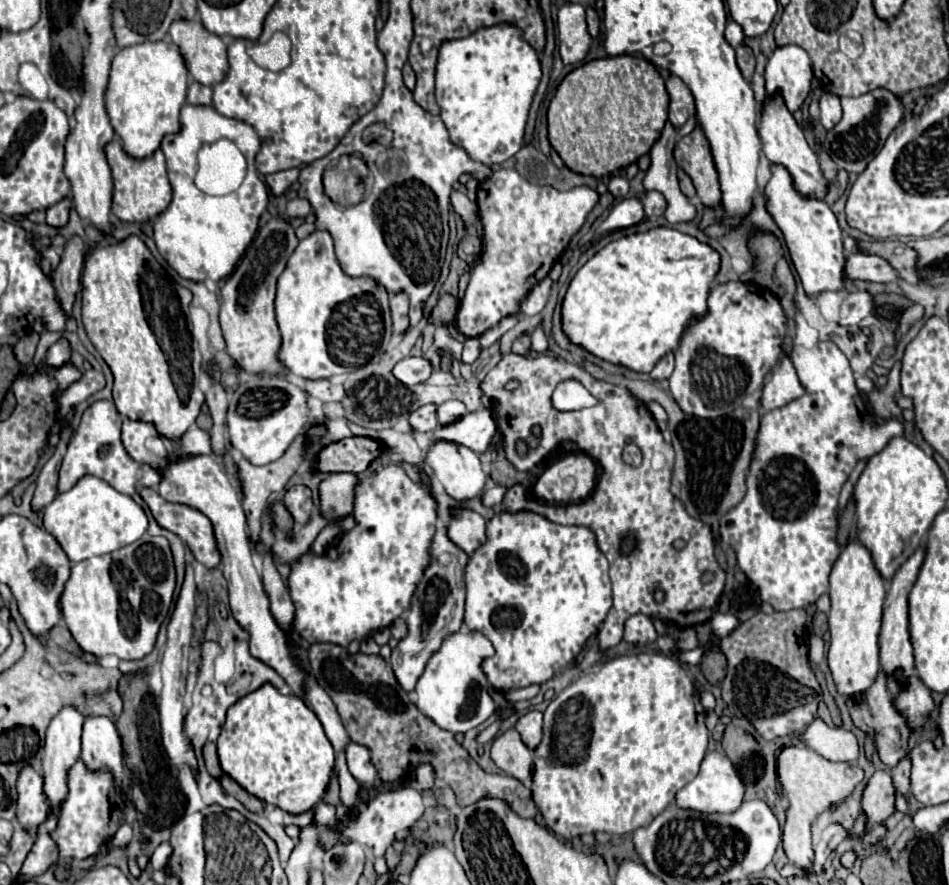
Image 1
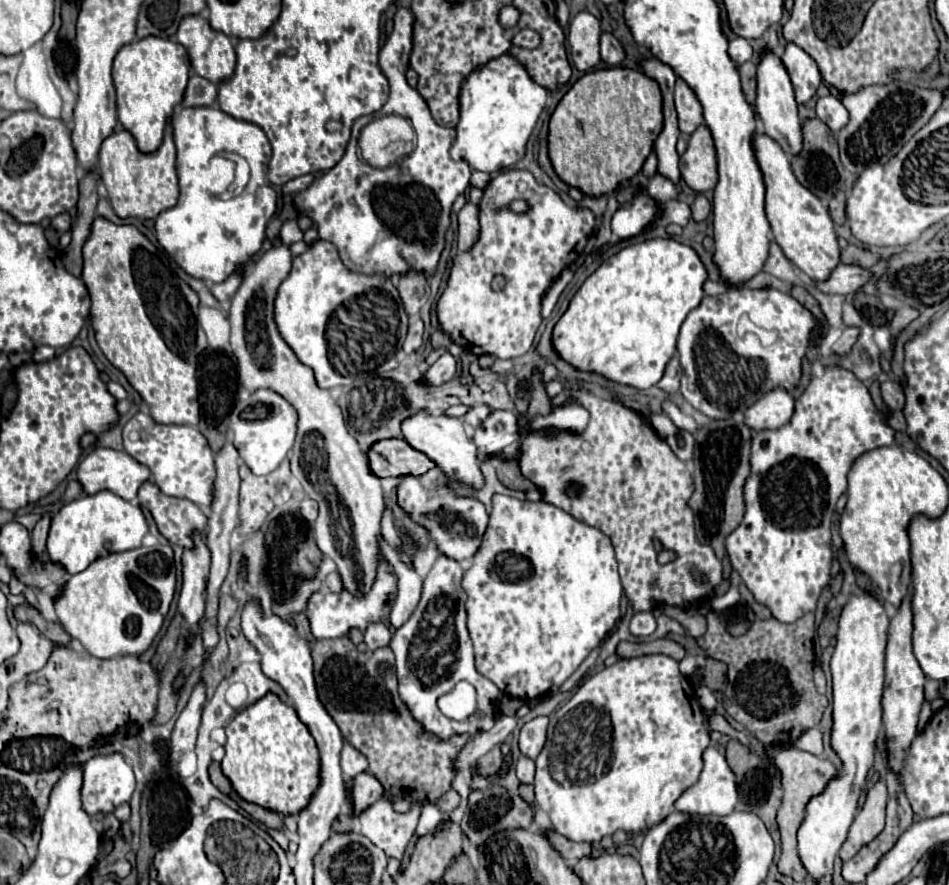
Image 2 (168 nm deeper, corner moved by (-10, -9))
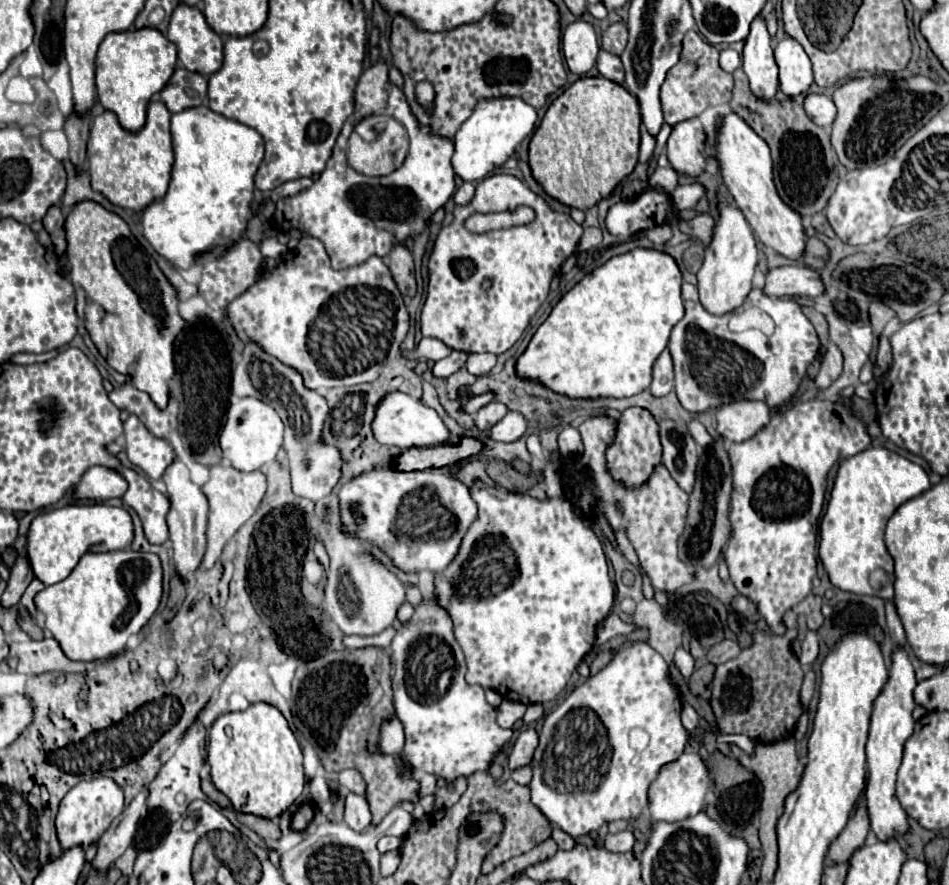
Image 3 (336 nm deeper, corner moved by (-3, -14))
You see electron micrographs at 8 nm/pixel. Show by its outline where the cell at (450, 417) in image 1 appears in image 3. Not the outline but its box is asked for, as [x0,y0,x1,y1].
[475,402,509,430]

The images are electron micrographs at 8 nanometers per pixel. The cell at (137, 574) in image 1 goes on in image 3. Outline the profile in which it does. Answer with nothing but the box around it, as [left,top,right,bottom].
[35,548,159,662]

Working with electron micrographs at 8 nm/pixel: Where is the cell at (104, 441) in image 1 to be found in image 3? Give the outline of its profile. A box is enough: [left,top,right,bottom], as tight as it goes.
[73,466,127,502]

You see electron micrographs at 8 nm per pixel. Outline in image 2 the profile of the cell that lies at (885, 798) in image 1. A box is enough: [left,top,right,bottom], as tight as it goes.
[840,781,888,859]

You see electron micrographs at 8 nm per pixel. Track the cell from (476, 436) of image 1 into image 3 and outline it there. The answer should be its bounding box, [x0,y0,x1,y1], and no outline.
[491,412,527,442]

